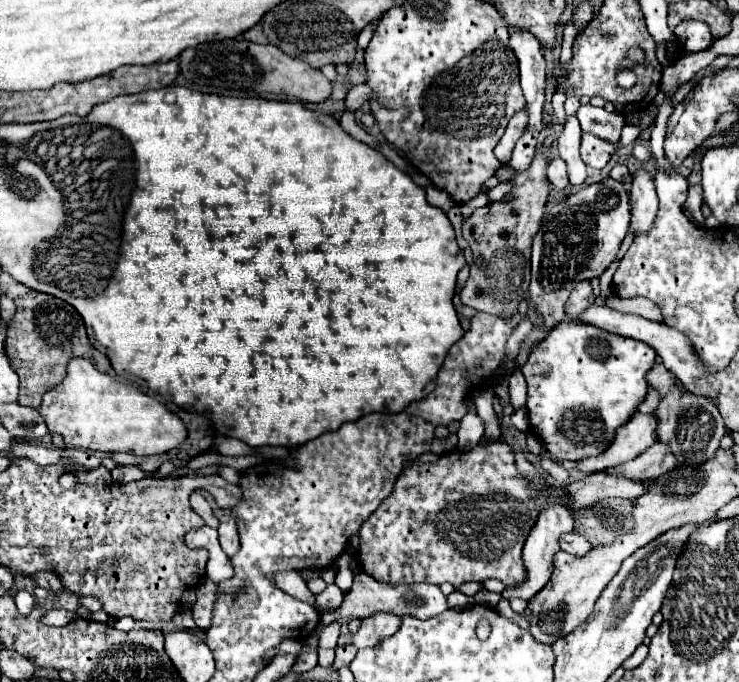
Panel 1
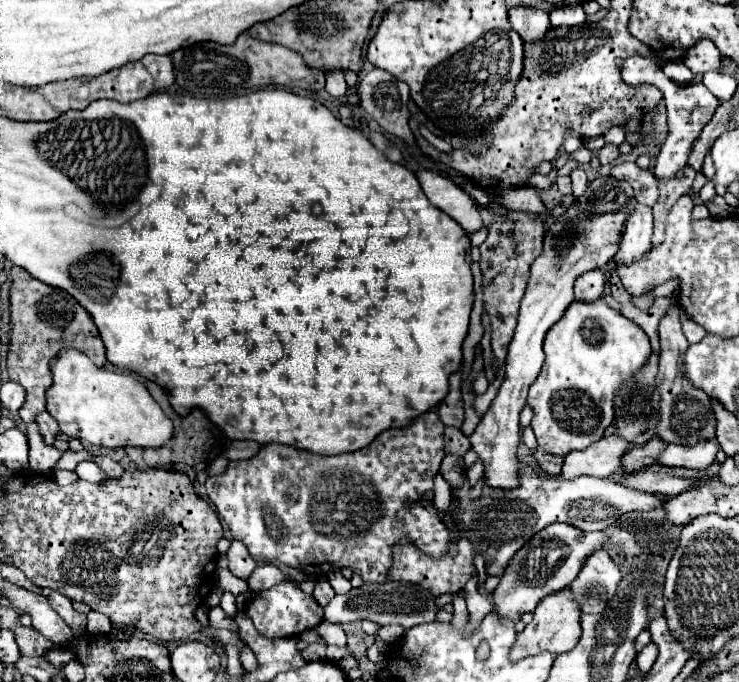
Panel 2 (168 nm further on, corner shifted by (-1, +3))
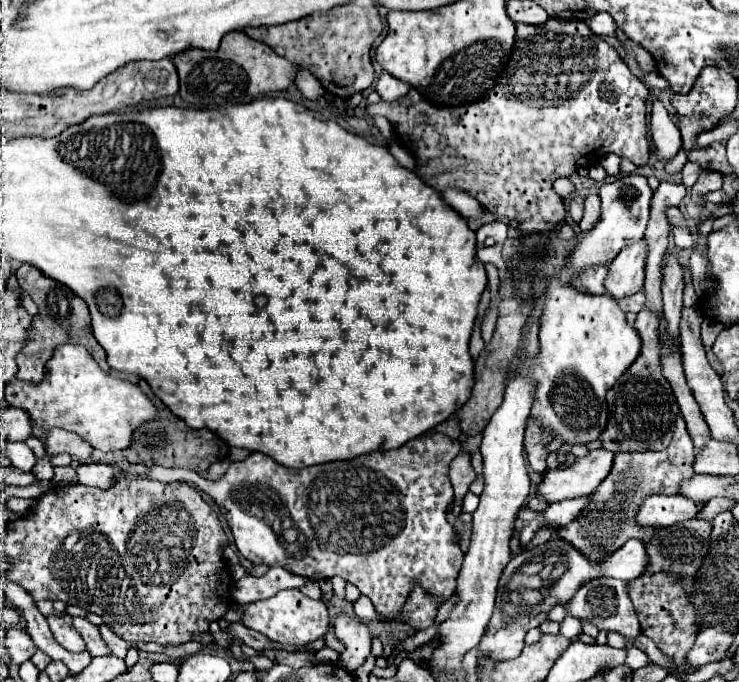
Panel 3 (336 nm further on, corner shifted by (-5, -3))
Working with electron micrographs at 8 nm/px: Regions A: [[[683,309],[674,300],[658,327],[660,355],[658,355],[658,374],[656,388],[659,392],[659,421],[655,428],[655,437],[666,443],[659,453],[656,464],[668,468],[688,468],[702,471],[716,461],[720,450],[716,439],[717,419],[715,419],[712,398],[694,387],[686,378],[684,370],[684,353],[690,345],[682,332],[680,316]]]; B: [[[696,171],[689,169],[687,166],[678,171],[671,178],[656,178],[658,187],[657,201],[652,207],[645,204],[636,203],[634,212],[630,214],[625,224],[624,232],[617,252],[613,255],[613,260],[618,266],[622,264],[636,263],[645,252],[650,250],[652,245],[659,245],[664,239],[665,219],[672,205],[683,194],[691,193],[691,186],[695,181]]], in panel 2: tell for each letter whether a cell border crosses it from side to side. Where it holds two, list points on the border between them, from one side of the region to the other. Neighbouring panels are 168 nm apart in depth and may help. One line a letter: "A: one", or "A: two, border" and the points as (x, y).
A: two, border (715, 439), (702, 440), (690, 445), (680, 445), (671, 442), (666, 444)
B: two, border (652, 207), (653, 226), (652, 244)

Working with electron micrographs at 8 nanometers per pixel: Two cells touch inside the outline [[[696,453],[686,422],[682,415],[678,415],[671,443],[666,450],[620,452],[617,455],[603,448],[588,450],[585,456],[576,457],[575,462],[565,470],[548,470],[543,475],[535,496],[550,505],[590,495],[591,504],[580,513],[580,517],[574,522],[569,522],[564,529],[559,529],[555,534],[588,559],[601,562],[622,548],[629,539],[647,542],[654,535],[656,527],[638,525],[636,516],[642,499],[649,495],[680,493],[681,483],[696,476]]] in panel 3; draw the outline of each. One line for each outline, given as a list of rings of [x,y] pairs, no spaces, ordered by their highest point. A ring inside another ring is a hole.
[[[678,415],[671,443],[666,450],[620,452],[614,455],[609,475],[590,494],[591,504],[580,513],[576,521],[569,522],[564,529],[559,529],[555,534],[580,551],[580,554],[595,562],[601,562],[602,559],[614,554],[614,551],[622,548],[629,539],[647,542],[657,528],[638,525],[636,516],[642,499],[649,495],[680,493],[681,483],[696,476],[696,453],[686,422],[682,415]]]
[[[588,450],[585,456],[576,457],[567,469],[548,470],[543,475],[535,496],[549,505],[588,496],[607,478],[613,459],[614,454],[609,450]]]

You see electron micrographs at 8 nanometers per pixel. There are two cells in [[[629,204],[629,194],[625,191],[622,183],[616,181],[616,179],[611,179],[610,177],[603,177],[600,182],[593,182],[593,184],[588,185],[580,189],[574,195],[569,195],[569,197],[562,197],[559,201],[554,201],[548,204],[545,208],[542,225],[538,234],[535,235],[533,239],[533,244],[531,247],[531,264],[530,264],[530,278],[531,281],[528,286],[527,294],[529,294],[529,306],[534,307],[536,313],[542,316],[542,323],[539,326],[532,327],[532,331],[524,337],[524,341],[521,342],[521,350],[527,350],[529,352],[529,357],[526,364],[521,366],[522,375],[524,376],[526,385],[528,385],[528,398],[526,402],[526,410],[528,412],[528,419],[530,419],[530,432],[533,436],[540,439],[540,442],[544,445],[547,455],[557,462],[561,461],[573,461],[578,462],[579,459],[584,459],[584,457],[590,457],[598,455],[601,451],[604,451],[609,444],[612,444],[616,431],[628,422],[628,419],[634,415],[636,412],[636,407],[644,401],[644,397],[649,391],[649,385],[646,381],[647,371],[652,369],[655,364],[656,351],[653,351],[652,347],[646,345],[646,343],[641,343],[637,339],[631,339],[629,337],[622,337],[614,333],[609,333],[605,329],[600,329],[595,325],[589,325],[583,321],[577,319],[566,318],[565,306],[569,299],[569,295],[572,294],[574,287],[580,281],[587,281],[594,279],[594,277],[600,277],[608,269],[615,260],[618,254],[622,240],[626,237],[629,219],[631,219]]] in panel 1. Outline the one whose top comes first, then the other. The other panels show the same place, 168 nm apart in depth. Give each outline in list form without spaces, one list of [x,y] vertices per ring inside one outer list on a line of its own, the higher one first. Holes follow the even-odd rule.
[[[610,177],[548,204],[531,247],[531,281],[527,290],[529,306],[542,316],[542,323],[524,337],[521,350],[534,350],[548,332],[565,320],[565,306],[577,283],[600,277],[615,260],[627,235],[630,209],[628,192],[620,181]]]
[[[565,318],[548,332],[543,342],[529,352],[526,364],[520,367],[528,385],[526,410],[530,432],[540,439],[547,455],[557,462],[578,462],[584,457],[598,455],[612,444],[616,431],[634,415],[649,391],[646,374],[655,364],[656,355],[646,343],[609,333],[577,319]]]

